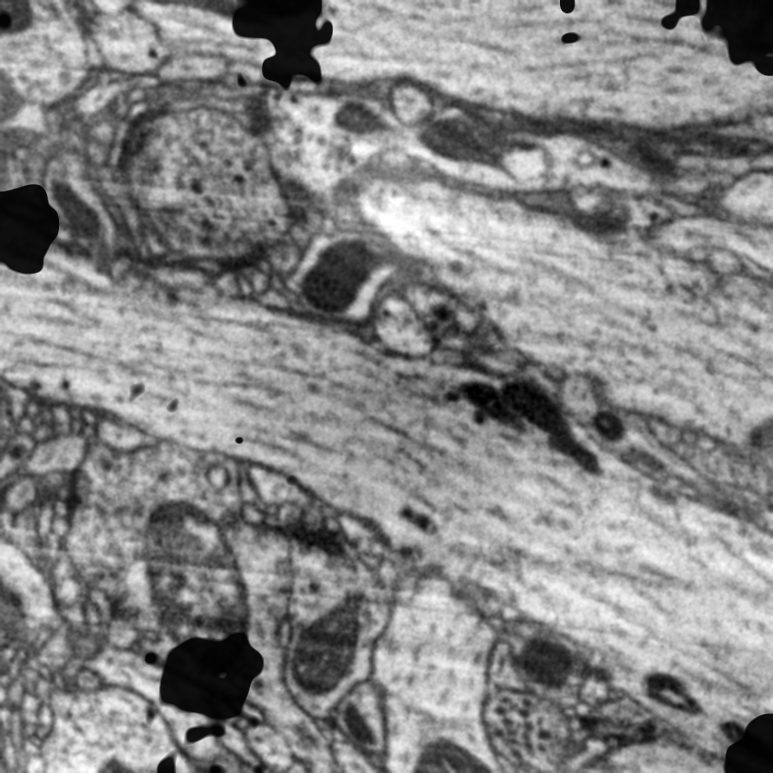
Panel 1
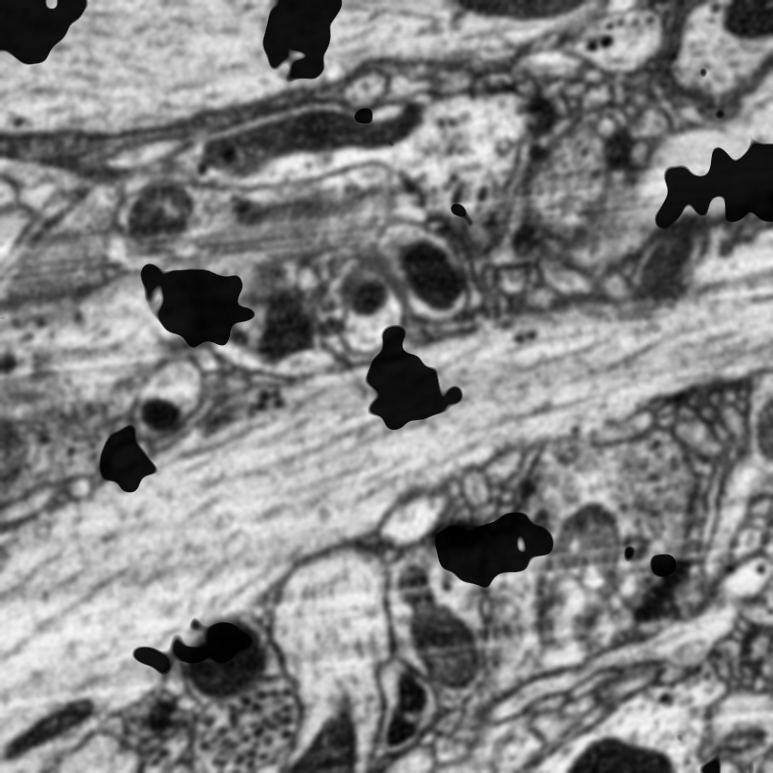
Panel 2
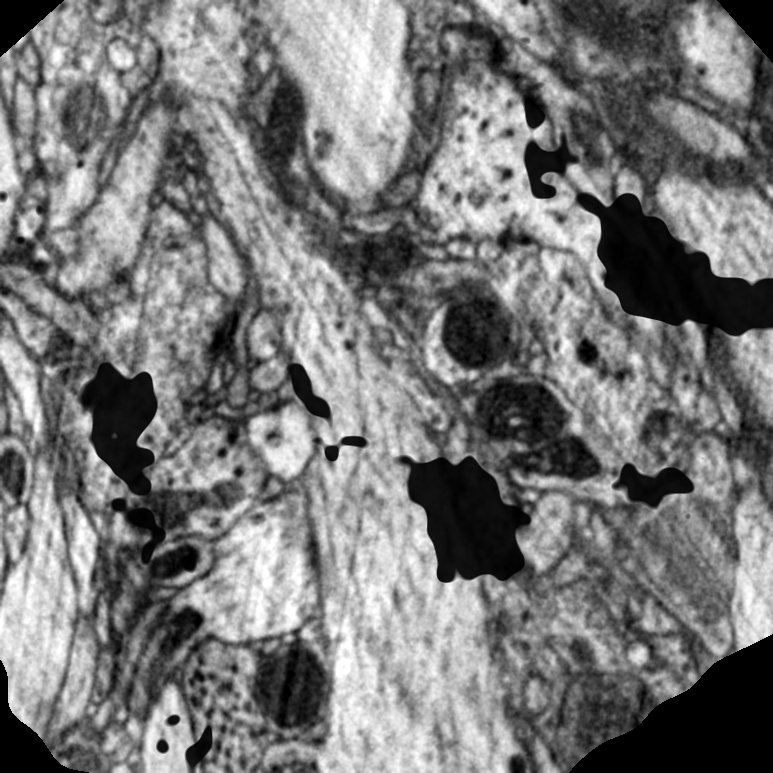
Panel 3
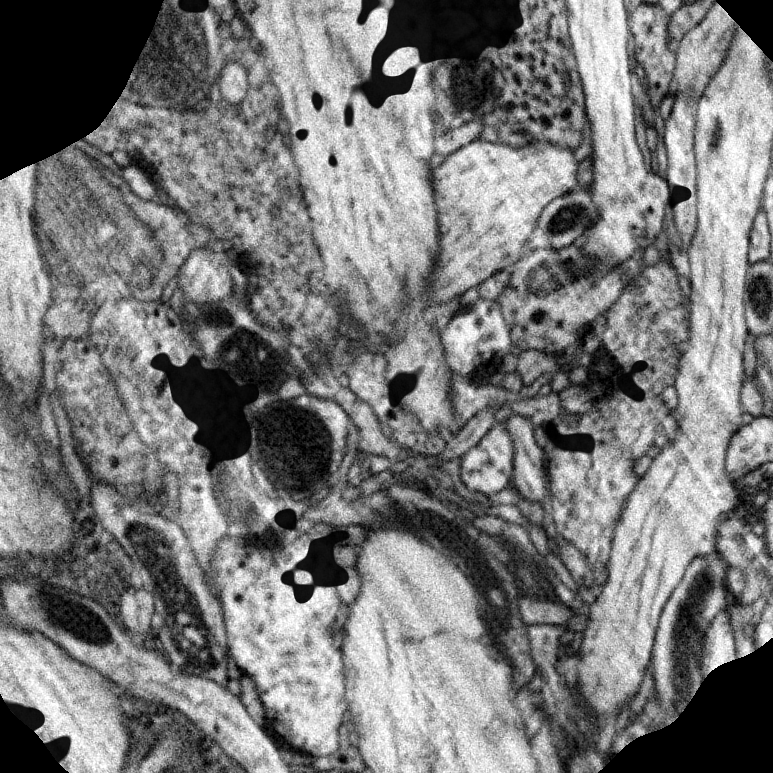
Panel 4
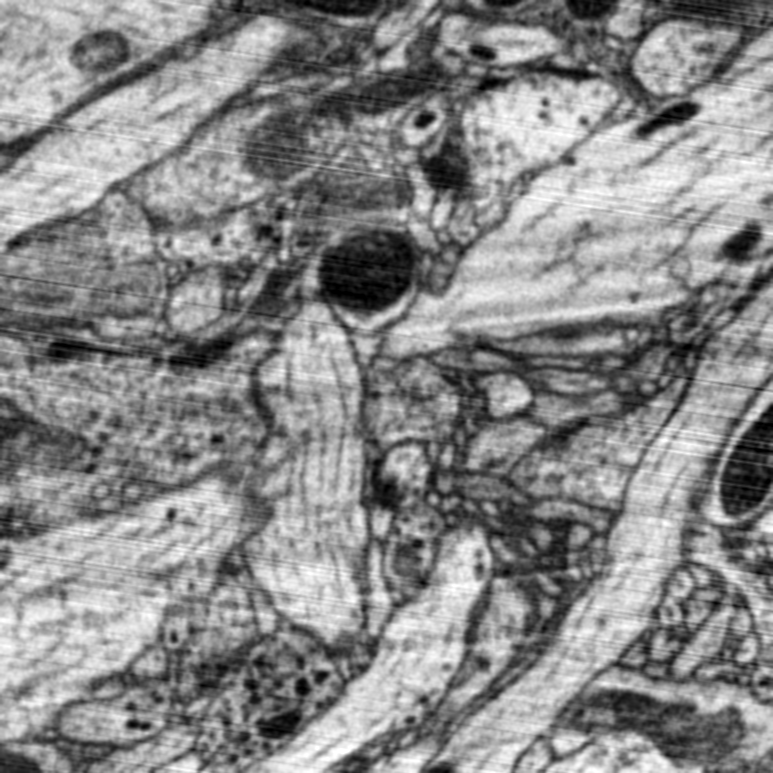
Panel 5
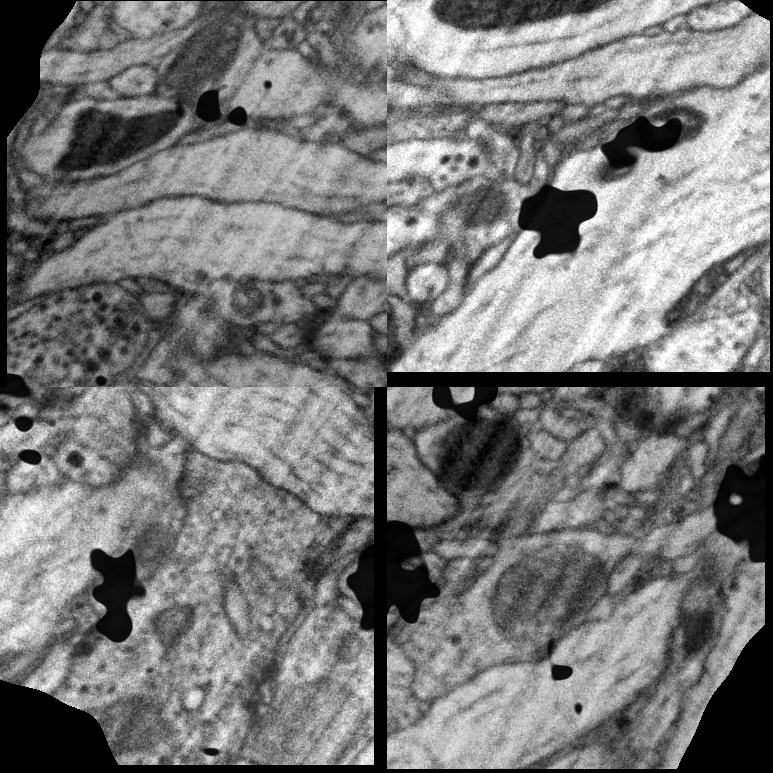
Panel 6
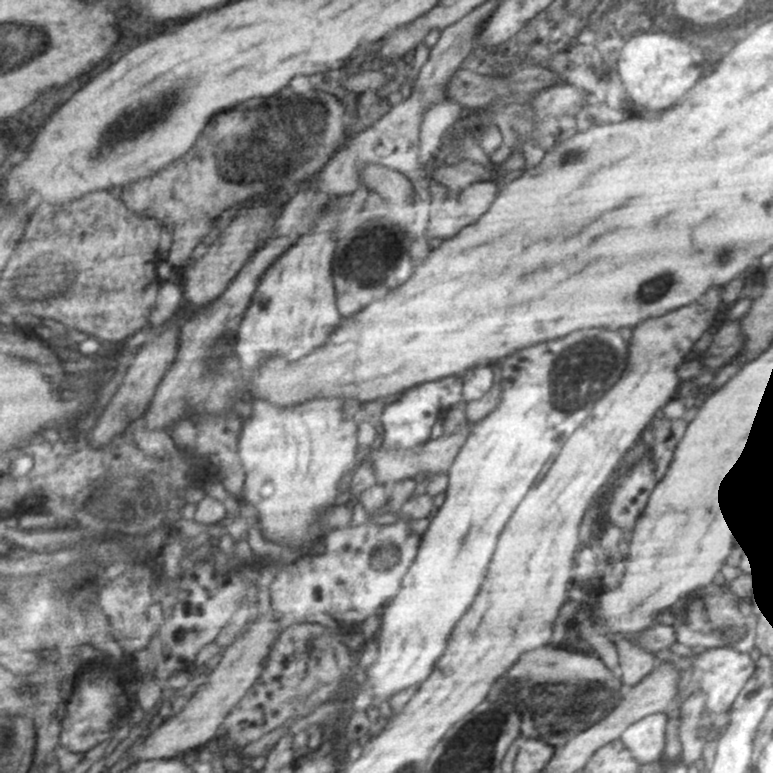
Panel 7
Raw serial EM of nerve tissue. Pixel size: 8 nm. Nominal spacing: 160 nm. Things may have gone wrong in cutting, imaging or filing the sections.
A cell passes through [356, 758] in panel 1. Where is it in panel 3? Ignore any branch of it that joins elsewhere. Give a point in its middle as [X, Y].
[69, 710]

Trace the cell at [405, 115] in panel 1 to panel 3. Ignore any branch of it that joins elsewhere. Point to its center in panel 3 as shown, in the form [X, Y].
[629, 184]

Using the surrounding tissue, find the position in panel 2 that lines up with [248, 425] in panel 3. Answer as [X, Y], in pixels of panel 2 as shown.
[449, 516]

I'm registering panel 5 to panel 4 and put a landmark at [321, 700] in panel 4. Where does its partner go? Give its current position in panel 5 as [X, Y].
[572, 126]

